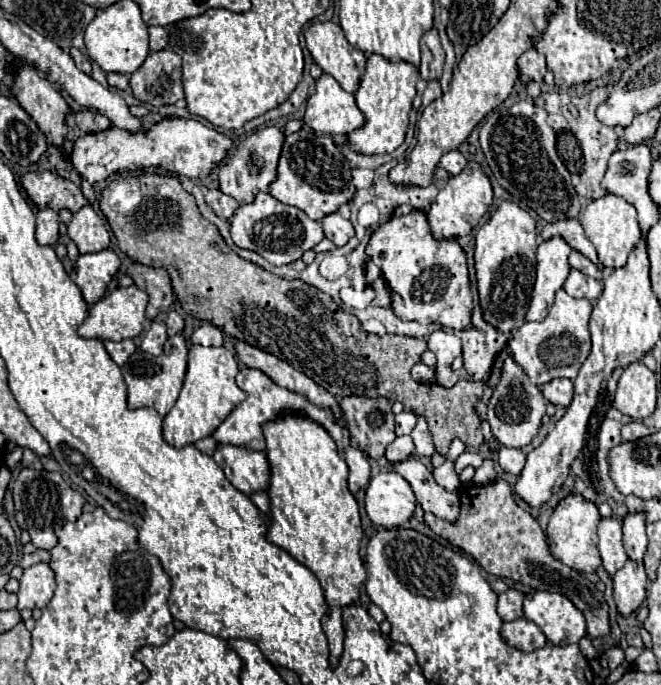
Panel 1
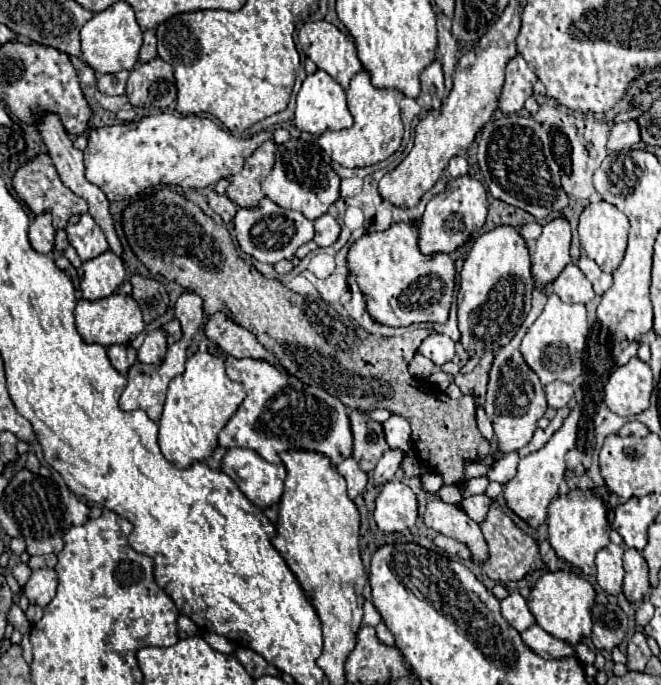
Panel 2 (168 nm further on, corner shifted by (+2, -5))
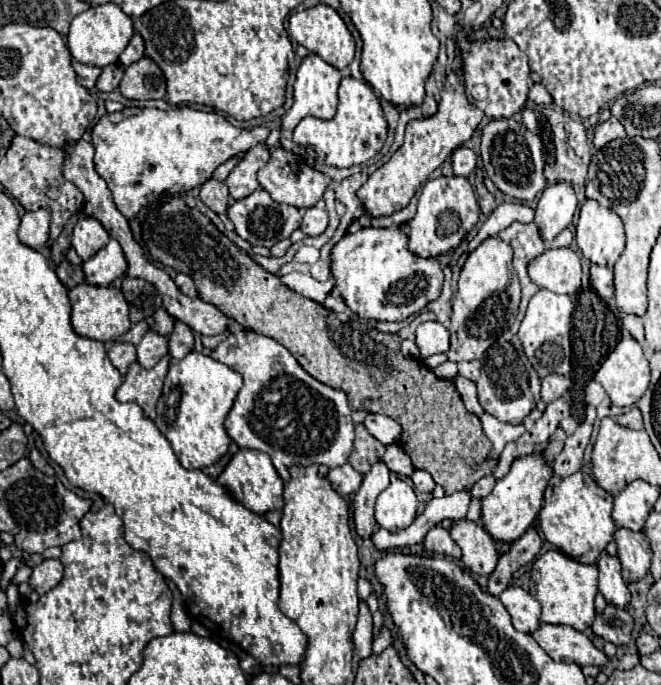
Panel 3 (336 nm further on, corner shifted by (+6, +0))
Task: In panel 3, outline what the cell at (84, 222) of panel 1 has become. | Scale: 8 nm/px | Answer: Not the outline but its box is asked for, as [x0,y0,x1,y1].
[71,218,109,260]

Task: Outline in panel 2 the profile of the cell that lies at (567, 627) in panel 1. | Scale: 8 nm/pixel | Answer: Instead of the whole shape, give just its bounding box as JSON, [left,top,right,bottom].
[527,571,595,645]

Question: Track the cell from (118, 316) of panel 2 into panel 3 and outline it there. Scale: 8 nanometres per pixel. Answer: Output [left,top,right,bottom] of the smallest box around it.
[69,284,129,342]

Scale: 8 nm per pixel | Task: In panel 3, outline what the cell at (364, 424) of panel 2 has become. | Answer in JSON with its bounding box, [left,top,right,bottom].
[349,424,385,474]

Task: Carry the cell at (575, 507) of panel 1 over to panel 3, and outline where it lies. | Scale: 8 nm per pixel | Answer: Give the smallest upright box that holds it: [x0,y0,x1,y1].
[539,472,615,564]

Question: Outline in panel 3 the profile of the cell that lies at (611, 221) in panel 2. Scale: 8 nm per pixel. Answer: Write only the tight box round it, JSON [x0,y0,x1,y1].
[575,200,625,268]

